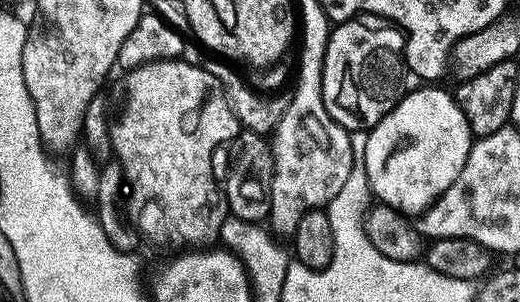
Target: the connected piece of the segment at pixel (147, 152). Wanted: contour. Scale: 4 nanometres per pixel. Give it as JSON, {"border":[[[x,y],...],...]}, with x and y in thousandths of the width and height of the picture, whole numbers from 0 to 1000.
{"border":[[[358,202],[287,205],[248,235],[240,248],[242,328],[235,368],[212,407],[217,520],[235,553],[235,586],[246,619],[250,732],[279,798],[283,788],[296,815],[329,815],[342,831],[421,798],[437,712],[412,709],[431,669],[421,593],[419,603],[412,593],[412,507],[433,470],[448,474],[462,440],[454,384],[415,252],[396,242],[387,215],[371,219]]]}

